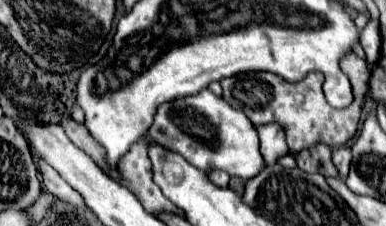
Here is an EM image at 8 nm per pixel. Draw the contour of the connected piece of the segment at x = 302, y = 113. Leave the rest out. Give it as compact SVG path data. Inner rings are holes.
M354 53L346 55L346 59L342 59L340 69L348 75L350 85L352 85L352 93L354 93L354 101L344 109L334 109L326 101L324 91L322 91L322 83L324 83L322 73L310 73L310 75L306 75L306 79L302 79L298 83L284 81L282 77L278 77L274 73L266 73L266 71L240 73L240 75L234 75L230 79L220 81L220 85L224 89L222 97L230 103L230 107L242 111L254 125L278 123L286 133L286 141L288 141L290 151L302 151L302 149L312 147L320 141L330 145L332 149L336 149L344 143L348 143L358 129L360 107L362 107L364 95L368 91L368 79L370 79L368 63Z

